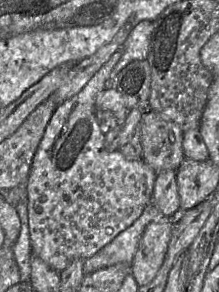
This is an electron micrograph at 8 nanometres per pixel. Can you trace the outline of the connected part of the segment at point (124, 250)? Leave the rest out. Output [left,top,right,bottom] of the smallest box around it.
[85,201,161,274]

